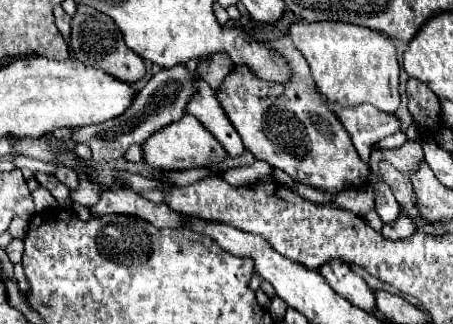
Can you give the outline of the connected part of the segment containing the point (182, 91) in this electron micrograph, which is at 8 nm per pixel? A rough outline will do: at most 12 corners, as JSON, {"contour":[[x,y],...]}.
{"contour":[[185,66],[151,76],[125,114],[73,138],[111,162],[185,114]]}

